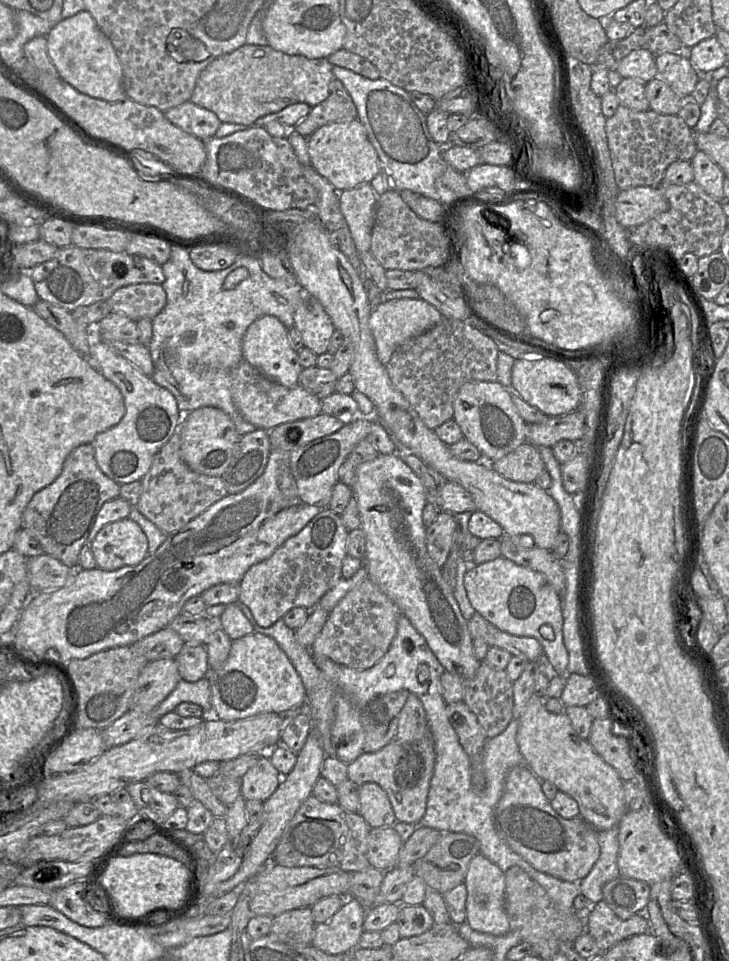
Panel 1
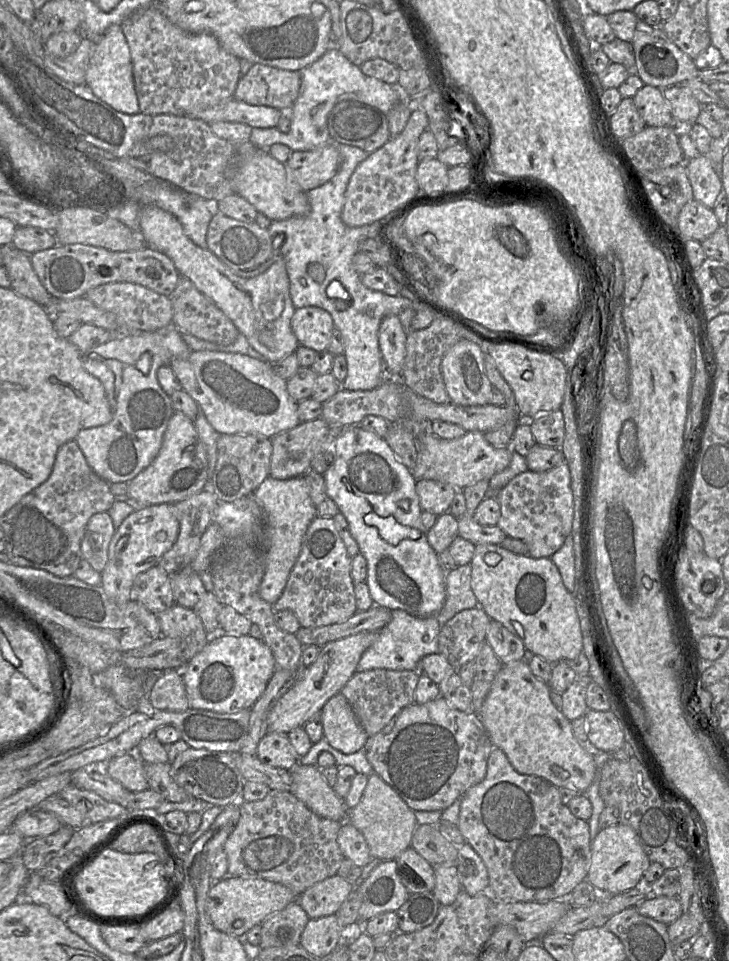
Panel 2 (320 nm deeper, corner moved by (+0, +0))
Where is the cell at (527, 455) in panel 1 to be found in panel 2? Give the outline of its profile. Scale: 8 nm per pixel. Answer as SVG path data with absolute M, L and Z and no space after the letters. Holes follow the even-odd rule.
M426 431L417 439L418 456L411 470L416 480L436 480L450 484L456 489L464 489L481 480L490 480L502 472L511 462L511 447L495 448L480 431L470 431L464 436L452 440L442 439Z

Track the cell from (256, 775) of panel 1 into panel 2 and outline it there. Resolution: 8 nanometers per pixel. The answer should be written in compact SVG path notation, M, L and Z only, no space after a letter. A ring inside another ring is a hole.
M268 732L259 742L256 756L259 760L276 768L291 771L299 762L288 734Z

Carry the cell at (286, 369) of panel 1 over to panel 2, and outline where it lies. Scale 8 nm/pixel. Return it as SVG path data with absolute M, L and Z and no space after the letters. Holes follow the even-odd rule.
M142 205L139 224L146 246L165 254L178 273L187 277L222 310L265 361L276 362L296 351L299 344L291 328L295 308L290 298L285 263L279 250L277 260L265 272L252 278L242 278L234 274L208 248L196 246L185 235L177 218L169 212L153 205Z

